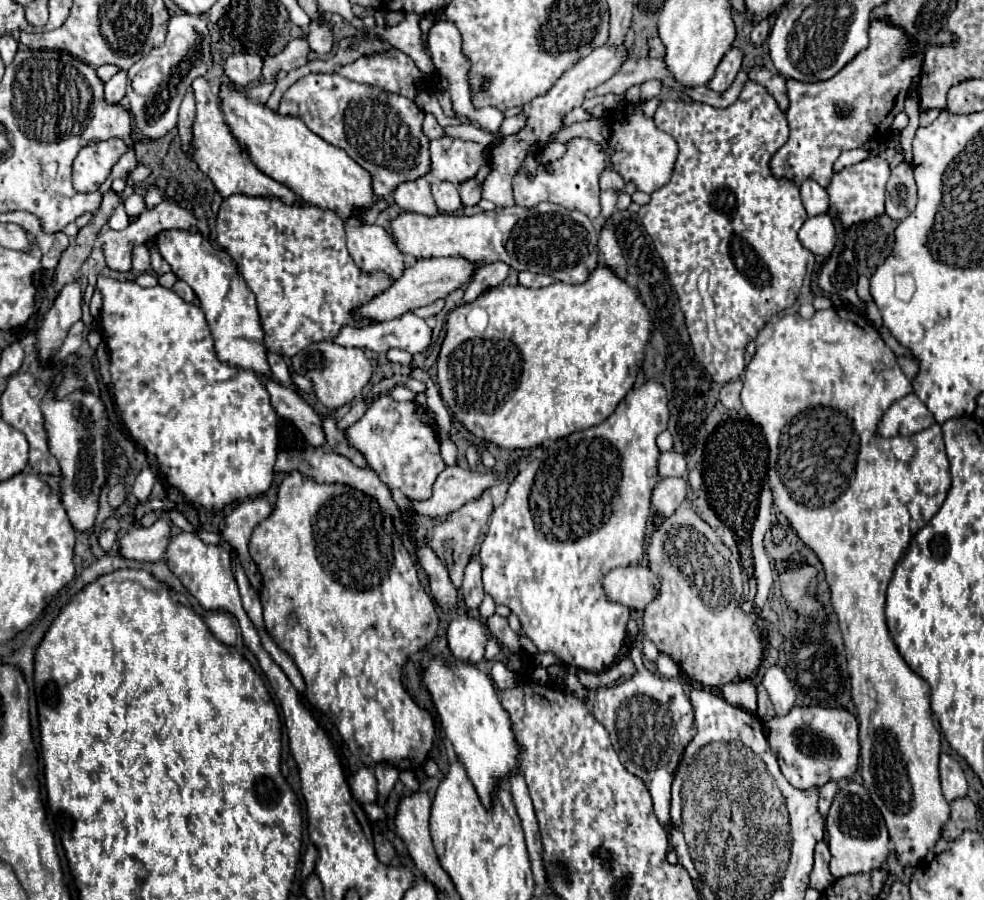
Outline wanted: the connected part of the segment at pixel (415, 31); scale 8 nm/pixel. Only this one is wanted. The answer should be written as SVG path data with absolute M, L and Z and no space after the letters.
M409 12L409 14L405 14L405 20L399 26L393 26L387 30L381 30L377 26L377 28L373 28L373 34L383 38L385 42L389 42L393 48L405 52L417 64L417 68L423 72L425 80L429 80L435 74L435 68L421 44L423 42L423 34L419 32L421 18L423 18L423 14Z

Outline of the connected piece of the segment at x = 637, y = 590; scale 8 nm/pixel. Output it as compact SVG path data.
M645 564L615 568L605 574L601 584L609 600L637 612L641 612L659 592L659 580Z

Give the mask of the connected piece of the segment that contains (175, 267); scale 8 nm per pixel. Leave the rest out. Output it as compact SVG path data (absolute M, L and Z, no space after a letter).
M171 230L171 242L157 242L161 256L169 262L171 272L187 282L199 298L201 310L209 324L215 340L215 352L221 362L253 370L261 376L271 376L267 364L267 348L263 346L263 326L257 312L253 292L245 286L237 272L235 260L225 252L217 250L209 240L203 240L199 232Z

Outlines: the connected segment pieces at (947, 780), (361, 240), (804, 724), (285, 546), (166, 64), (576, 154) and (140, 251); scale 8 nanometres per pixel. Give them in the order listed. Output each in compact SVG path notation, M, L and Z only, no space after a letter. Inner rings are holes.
M941 754L939 772L941 772L943 796L945 796L947 802L953 802L957 798L965 798L967 796L967 780L965 780L965 774L963 774L961 766L949 754Z
M361 208L351 210L351 216L345 220L345 234L349 254L361 270L383 270L395 280L403 274L405 256L397 250L385 228L363 220Z
M791 708L785 716L775 716L765 724L769 746L773 748L783 776L799 790L819 788L831 780L849 778L859 764L859 724L855 716L839 708Z
M289 472L283 482L279 484L277 492L277 502L269 518L265 518L257 528L253 530L253 536L249 540L249 554L253 562L259 566L259 572L263 576L263 588L261 588L261 604L263 604L263 618L265 618L265 628L269 636L275 640L275 644L285 650L293 662L297 664L299 672L303 674L305 680L305 698L309 700L311 706L319 708L321 712L329 714L333 718L333 724L337 726L341 738L349 746L351 754L359 756L363 766L375 768L377 764L393 764L399 770L417 770L423 766L435 738L435 726L433 718L427 710L421 710L413 698L405 692L401 686L401 668L407 662L409 654L423 650L435 636L437 632L437 612L435 606L429 598L429 594L423 590L419 578L417 578L417 568L415 562L411 560L407 548L403 546L403 540L399 532L393 526L393 518L365 492L357 492L355 488L343 486L343 484L317 484L315 480L303 478L301 472Z
M169 10L169 20L167 20L167 38L165 44L159 48L153 48L147 56L143 56L135 66L129 68L127 78L129 78L129 88L127 88L127 98L129 98L129 112L135 118L135 130L147 138L147 140L159 140L163 138L171 128L177 126L179 120L179 106L181 100L185 98L187 88L191 82L199 76L207 74L209 60L211 60L211 34L207 28L207 22L201 16L189 16L187 12L181 10ZM157 68L161 74L161 82L155 84L147 94L139 94L131 82L137 72Z
M625 108L609 112L611 116L611 138L603 144L597 144L589 138L571 138L567 142L567 152L547 164L539 164L537 172L529 176L519 172L513 178L515 204L521 208L533 208L539 202L553 202L569 210L579 210L591 220L601 212L599 202L599 176L605 168L613 168L625 182L633 182L637 190L653 194L657 188L663 188L673 174L673 164L677 160L677 142L667 132L661 132L653 118L645 116L641 110L627 112ZM547 170L553 172L547 172Z
M145 246L133 248L133 270L137 270L137 272L149 270L149 252Z

